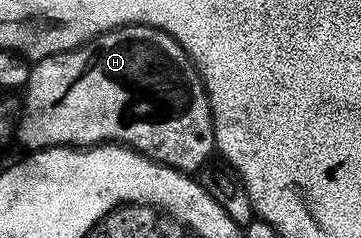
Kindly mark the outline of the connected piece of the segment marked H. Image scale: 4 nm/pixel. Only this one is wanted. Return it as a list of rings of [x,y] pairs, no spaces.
[[[142,23],[117,27],[115,31],[105,31],[72,51],[61,51],[39,59],[31,66],[24,94],[16,136],[26,147],[34,147],[37,143],[42,149],[51,146],[50,123],[54,123],[60,134],[75,135],[78,139],[94,139],[90,141],[125,145],[130,149],[151,147],[158,151],[152,155],[155,163],[172,167],[179,173],[201,172],[207,166],[206,155],[213,156],[216,151],[214,119],[210,115],[206,86],[186,50],[168,32],[158,27],[145,27]]]

